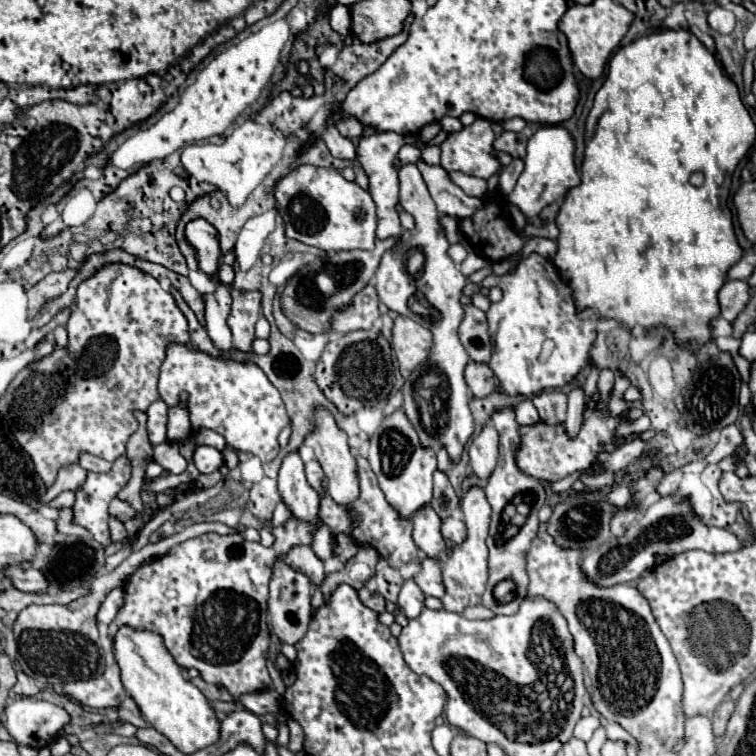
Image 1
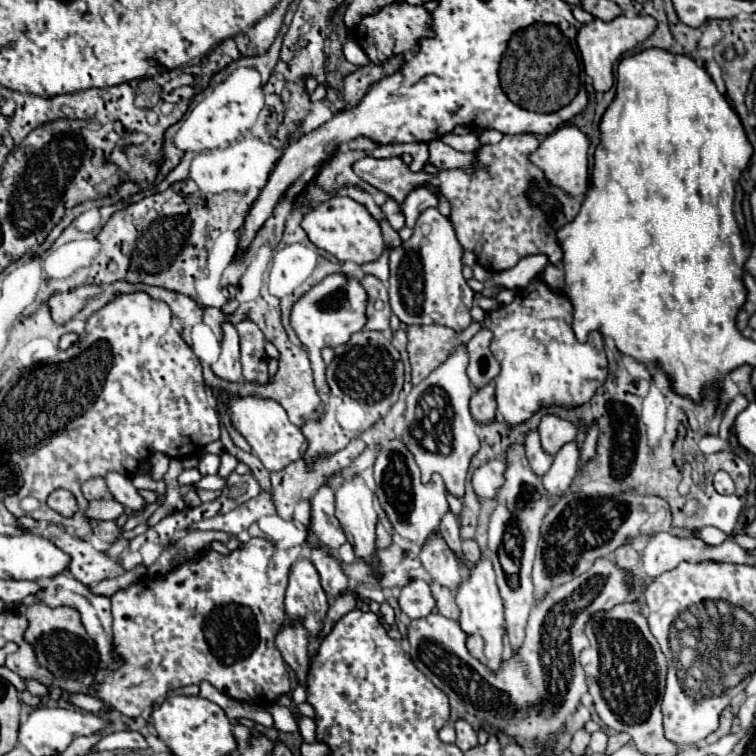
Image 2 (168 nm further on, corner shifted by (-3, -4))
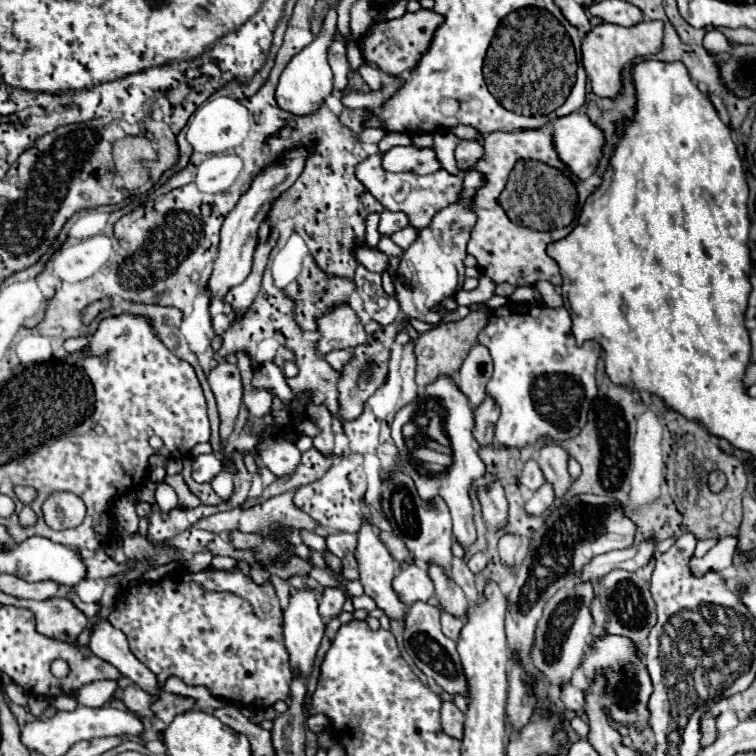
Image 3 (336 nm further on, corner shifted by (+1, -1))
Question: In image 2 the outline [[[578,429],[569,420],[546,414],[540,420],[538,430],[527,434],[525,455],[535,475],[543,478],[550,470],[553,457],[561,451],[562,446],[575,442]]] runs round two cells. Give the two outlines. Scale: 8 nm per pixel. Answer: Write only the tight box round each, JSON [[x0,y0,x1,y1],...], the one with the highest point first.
[[538,414,578,457],[524,430,553,478]]

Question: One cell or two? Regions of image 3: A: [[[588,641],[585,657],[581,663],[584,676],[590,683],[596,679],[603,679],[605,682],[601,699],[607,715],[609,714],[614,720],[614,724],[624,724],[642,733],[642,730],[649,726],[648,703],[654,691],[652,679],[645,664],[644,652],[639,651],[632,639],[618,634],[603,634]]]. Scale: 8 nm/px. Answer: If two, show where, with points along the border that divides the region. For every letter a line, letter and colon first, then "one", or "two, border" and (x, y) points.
A: one

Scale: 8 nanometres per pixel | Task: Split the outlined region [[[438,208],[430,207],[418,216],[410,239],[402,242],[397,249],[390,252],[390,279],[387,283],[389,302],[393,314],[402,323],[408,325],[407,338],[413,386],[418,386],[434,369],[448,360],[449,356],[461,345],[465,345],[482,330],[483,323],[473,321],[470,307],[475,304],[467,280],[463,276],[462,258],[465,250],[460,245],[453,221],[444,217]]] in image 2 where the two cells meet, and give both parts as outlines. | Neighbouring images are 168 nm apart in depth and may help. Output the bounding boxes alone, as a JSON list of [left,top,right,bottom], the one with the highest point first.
[[387,207,475,331],[407,321,483,386]]

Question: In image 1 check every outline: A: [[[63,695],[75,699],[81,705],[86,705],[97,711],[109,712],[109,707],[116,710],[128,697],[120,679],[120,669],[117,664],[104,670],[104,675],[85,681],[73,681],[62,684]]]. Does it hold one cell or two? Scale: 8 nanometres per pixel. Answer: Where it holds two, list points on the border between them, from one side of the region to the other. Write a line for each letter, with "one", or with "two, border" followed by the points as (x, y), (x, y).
A: one

